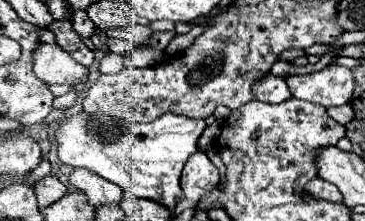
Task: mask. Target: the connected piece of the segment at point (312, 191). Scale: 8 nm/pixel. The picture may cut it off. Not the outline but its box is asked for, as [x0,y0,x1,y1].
[303,178,343,204]

